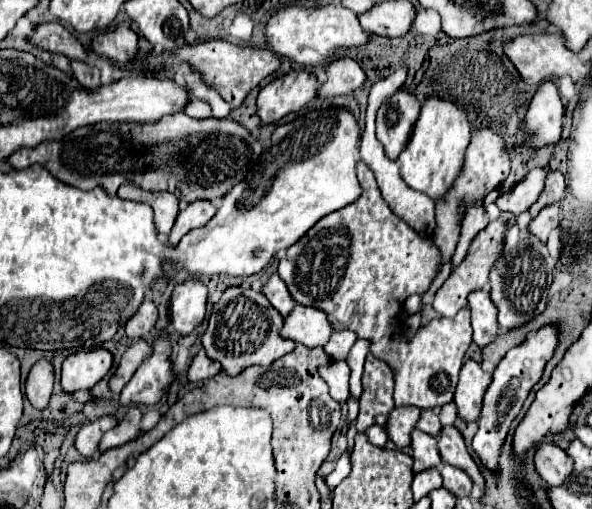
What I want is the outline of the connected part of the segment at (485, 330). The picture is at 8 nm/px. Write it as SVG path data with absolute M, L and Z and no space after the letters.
M489 287L475 291L469 295L471 307L471 325L473 325L473 341L479 347L491 345L499 337L499 323L497 323L497 305L491 301Z

